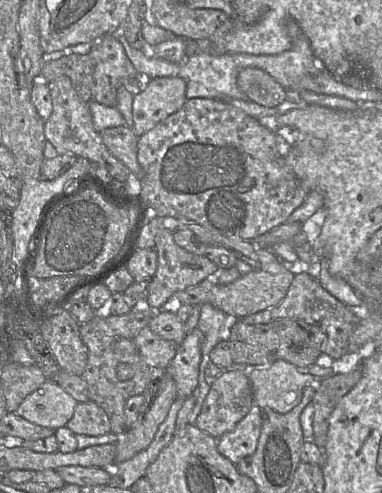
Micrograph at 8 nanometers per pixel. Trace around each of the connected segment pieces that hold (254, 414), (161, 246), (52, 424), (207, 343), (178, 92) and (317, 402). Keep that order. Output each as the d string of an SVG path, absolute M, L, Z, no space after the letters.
M253 405L235 428L217 440L220 454L237 464L256 450L261 432L261 408Z
M161 229L155 237L157 252L157 269L151 278L146 303L153 310L161 310L167 300L178 291L196 286L209 276L213 275L219 267L207 257L191 253L176 244L174 231Z
M47 381L24 399L16 413L36 425L57 430L67 425L77 403L56 381Z
M204 303L200 307L200 318L197 328L204 334L204 343L201 349L201 361L199 372L205 372L206 365L211 361L210 352L221 341L219 330L225 321L226 315L210 303Z
M179 77L152 78L140 93L134 95L134 133L138 138L153 129L158 123L178 112L186 102L186 81Z
M361 371L336 374L320 381L311 403L314 404L313 430L315 443L323 449L327 443L329 418L339 400L348 394L361 379Z

